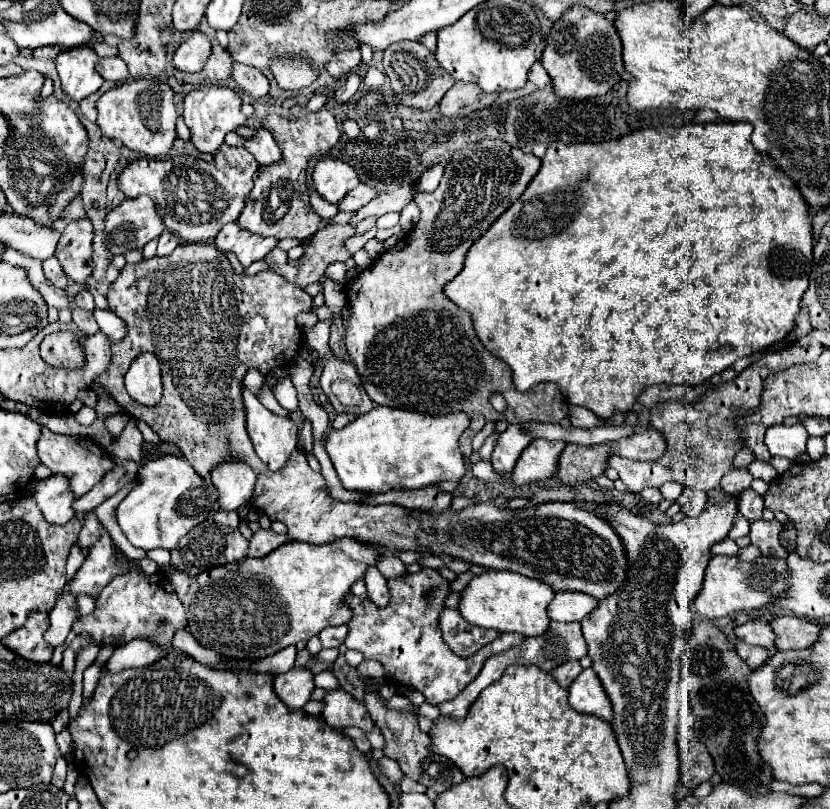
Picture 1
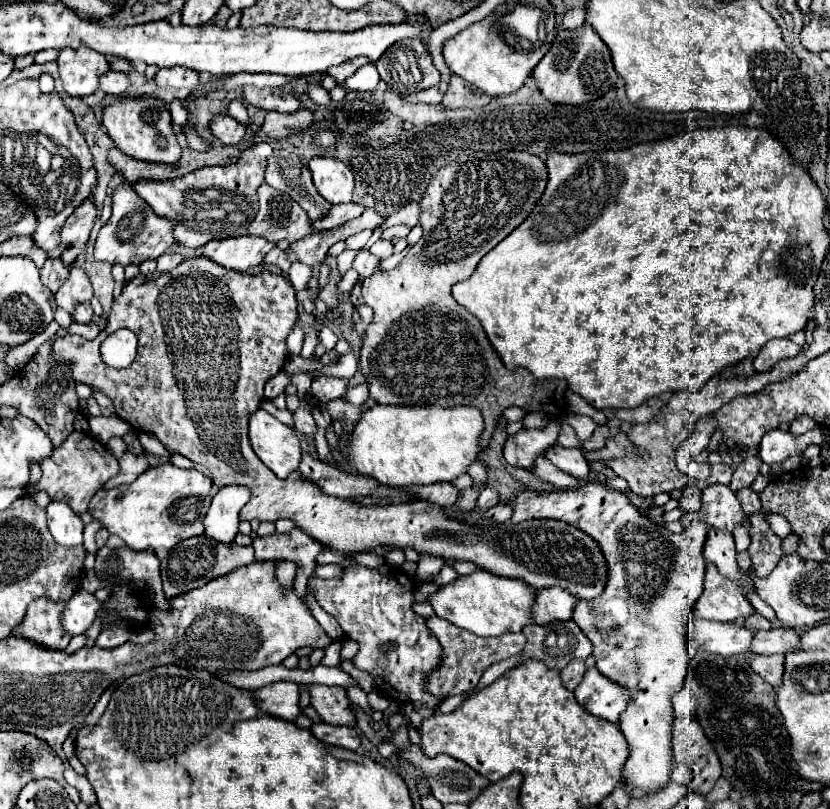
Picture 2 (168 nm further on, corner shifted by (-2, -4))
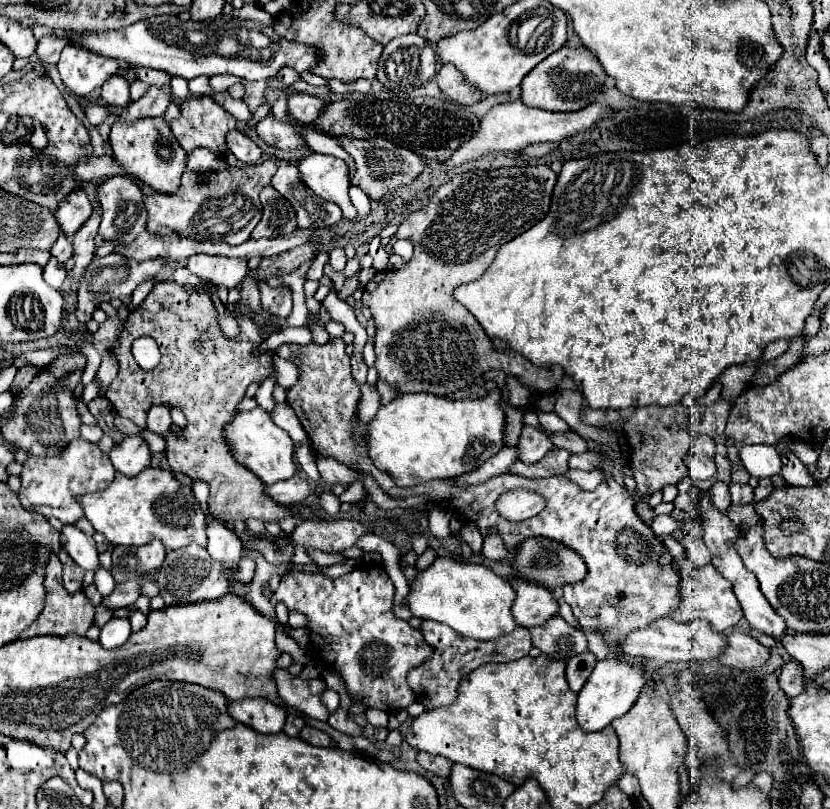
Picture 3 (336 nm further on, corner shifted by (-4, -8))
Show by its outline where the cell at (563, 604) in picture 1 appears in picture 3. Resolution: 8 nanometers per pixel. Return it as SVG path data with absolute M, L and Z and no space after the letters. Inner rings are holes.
M508 578L516 590L516 600L512 604L512 614L524 628L534 628L546 624L546 620L558 616L558 600L552 592L540 584L530 584L520 578Z

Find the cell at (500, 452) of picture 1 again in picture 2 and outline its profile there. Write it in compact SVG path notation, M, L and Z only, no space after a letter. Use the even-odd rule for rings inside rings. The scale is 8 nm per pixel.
M550 422L544 430L526 430L522 428L518 434L510 436L504 444L504 458L510 466L530 468L534 466L538 454L546 448L554 446L558 438L558 424Z

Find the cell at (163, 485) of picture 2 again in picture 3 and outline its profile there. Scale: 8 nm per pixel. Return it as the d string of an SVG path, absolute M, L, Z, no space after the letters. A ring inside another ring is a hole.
M146 468L134 478L116 474L110 488L86 494L78 498L78 504L84 508L84 514L92 522L94 530L104 534L114 546L138 548L154 538L158 538L166 550L182 548L190 542L206 546L206 514L202 512L192 488L178 482L172 472L164 468Z

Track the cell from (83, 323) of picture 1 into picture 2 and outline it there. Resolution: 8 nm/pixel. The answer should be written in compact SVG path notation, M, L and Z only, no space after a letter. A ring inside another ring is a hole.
M82 260L72 264L68 278L64 280L64 284L58 288L54 296L56 296L56 304L68 312L74 312L76 304L92 298L92 282L82 268Z

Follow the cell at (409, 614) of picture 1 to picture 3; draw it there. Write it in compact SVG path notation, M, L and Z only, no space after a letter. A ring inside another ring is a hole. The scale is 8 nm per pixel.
M362 566L340 578L326 578L322 574L304 574L294 570L280 580L276 600L284 602L288 610L304 612L310 618L310 634L332 644L328 664L340 672L350 696L360 696L368 708L404 710L416 702L414 692L406 684L406 676L418 664L432 656L420 630L400 620L390 610L390 600L396 588L388 578L384 566Z

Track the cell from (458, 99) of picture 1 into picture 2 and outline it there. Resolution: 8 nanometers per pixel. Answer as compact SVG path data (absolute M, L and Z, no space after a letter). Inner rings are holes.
M452 74L448 90L442 98L442 104L446 108L482 108L490 102L490 96L474 96L474 86L470 86L460 76Z

